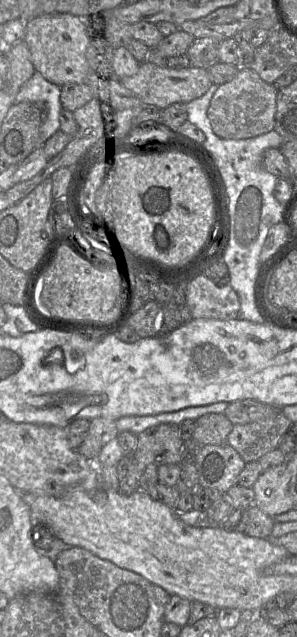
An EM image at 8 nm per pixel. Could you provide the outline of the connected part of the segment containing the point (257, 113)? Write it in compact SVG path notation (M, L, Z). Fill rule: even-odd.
M240 68L229 82L218 86L207 110L211 128L215 135L222 139L254 138L274 130L277 90L273 84L264 82L251 68Z

